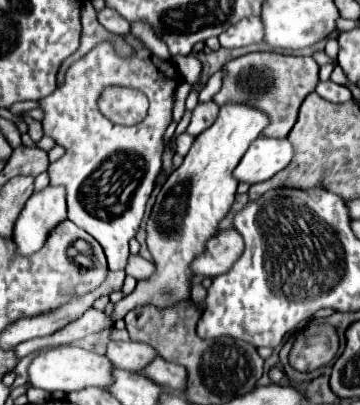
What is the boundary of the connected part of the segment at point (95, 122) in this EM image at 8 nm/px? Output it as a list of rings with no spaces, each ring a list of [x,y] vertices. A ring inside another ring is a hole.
[[[129,35],[127,41],[135,47],[135,55],[131,59],[121,59],[109,43],[99,43],[95,45],[85,57],[75,61],[67,71],[65,71],[65,81],[57,85],[57,89],[43,97],[39,101],[41,111],[43,111],[43,131],[45,135],[53,137],[59,145],[65,147],[65,155],[57,159],[55,163],[49,165],[49,181],[51,185],[63,185],[67,193],[67,207],[69,207],[69,219],[85,229],[89,235],[93,235],[101,247],[105,249],[109,269],[125,269],[127,259],[129,259],[129,241],[137,235],[147,199],[157,183],[157,177],[161,173],[161,155],[165,151],[165,129],[171,121],[171,109],[173,109],[173,95],[177,89],[177,79],[179,73],[173,63],[163,61],[155,57],[149,49],[139,47],[139,43]],[[107,87],[131,87],[139,89],[147,95],[149,99],[149,111],[147,117],[133,125],[133,127],[123,127],[123,125],[113,125],[101,111],[99,111],[99,97],[103,89]]]

